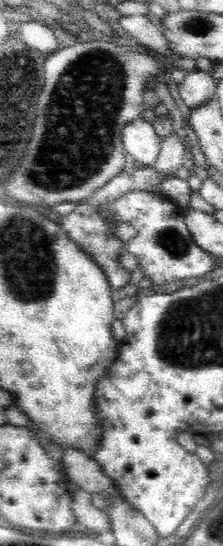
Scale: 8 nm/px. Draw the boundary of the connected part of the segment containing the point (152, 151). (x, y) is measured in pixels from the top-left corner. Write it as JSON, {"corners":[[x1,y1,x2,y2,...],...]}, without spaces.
{"corners":[[142,118,134,119,124,127,122,144,138,166,153,166,161,151,160,136,153,123]]}

